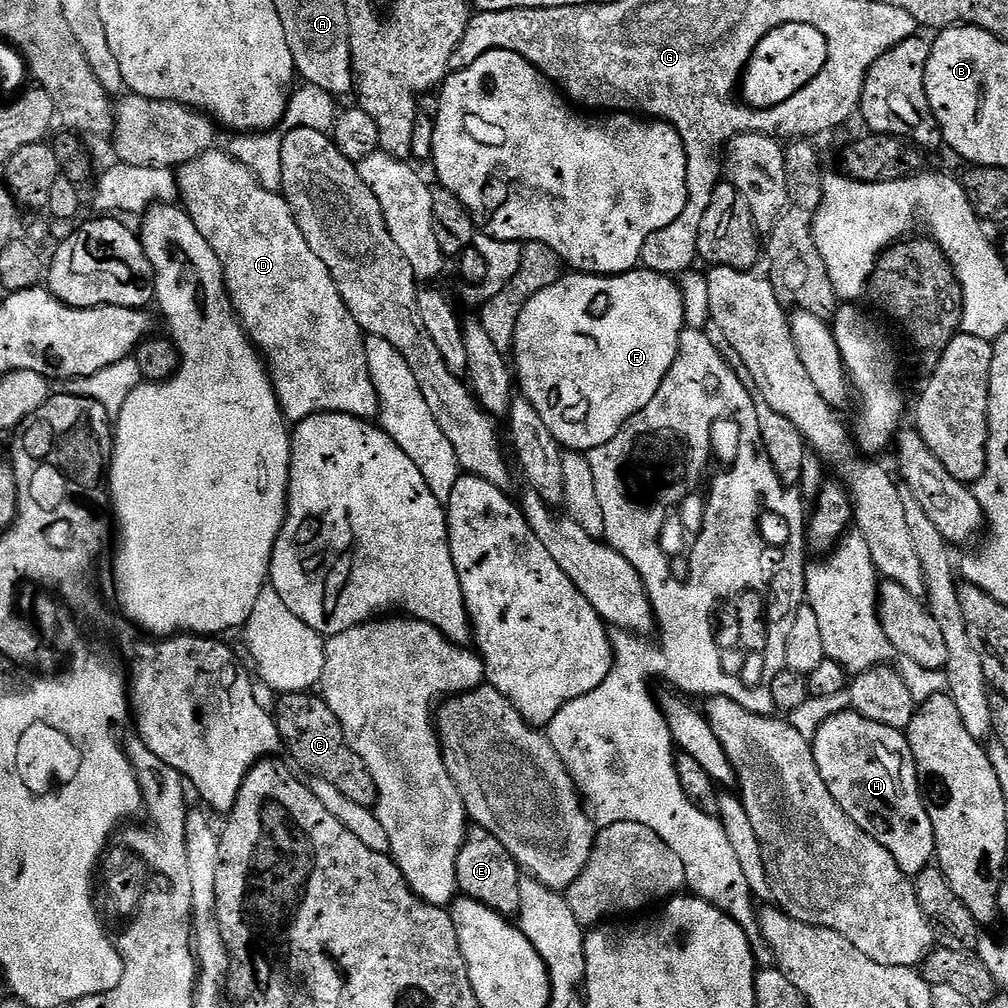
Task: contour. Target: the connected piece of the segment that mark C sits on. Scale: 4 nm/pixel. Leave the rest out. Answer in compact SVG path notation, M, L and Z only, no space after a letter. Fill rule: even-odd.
M290 692L279 697L274 707L274 719L285 749L292 751L292 756L309 772L309 777L330 782L341 794L346 794L350 802L358 802L358 806L375 809L376 787L374 778L370 778L370 770L366 770L366 762L350 750L346 738L342 734L340 720L330 710L330 706L319 694L308 692Z

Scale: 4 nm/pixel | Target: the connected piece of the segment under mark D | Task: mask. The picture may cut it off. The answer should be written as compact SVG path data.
M220 151L203 152L198 154L198 158L180 165L176 172L178 196L181 201L184 199L182 207L194 222L194 226L198 226L198 234L202 234L202 238L206 238L206 242L210 242L210 250L214 250L218 262L224 267L224 285L228 288L228 296L232 300L232 306L235 308L237 316L240 317L245 332L248 333L248 339L256 345L266 361L268 374L272 377L272 388L276 391L280 409L284 411L285 421L299 422L323 412L341 412L367 421L379 417L380 399L374 390L374 382L370 378L370 370L366 362L365 333L360 331L358 322L354 322L354 314L350 314L346 302L342 302L342 294L338 294L338 286L334 286L334 278L330 278L330 270L326 266L326 262L322 262L322 258L318 258L318 254L314 254L314 250L310 250L302 230L298 230L298 222L292 217L290 206L285 202L283 195L262 186L250 169L239 164L227 151Z

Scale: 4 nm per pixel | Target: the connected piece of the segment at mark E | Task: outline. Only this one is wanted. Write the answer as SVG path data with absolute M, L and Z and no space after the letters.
M469 827L456 863L456 886L467 899L482 902L500 916L515 917L520 910L522 869L516 859L490 834L490 830Z

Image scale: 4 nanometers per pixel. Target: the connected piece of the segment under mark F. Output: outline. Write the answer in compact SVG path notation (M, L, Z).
M633 270L623 272L621 276L593 276L591 274L564 274L561 275L554 286L546 286L546 290L538 290L526 306L522 306L522 314L518 314L518 326L514 334L512 352L514 353L514 376L518 381L518 388L522 391L523 399L528 400L538 410L542 422L546 422L550 434L560 443L561 449L569 452L582 452L587 454L595 447L603 446L614 438L622 426L626 426L630 418L645 411L654 394L662 386L670 366L674 366L674 358L678 354L680 334L684 331L684 303L680 293L680 285L671 276L663 276L661 272L649 272L647 270Z

